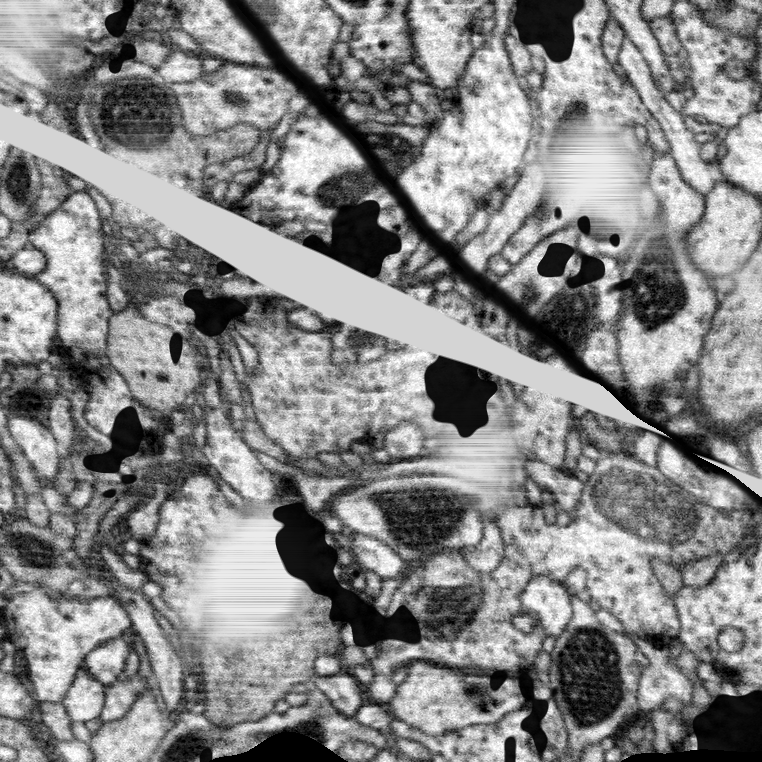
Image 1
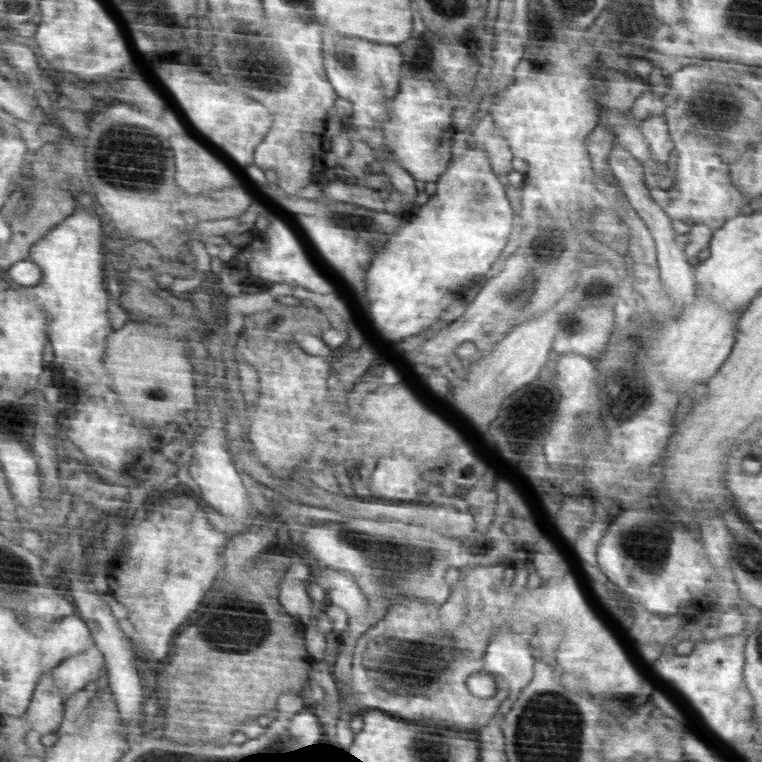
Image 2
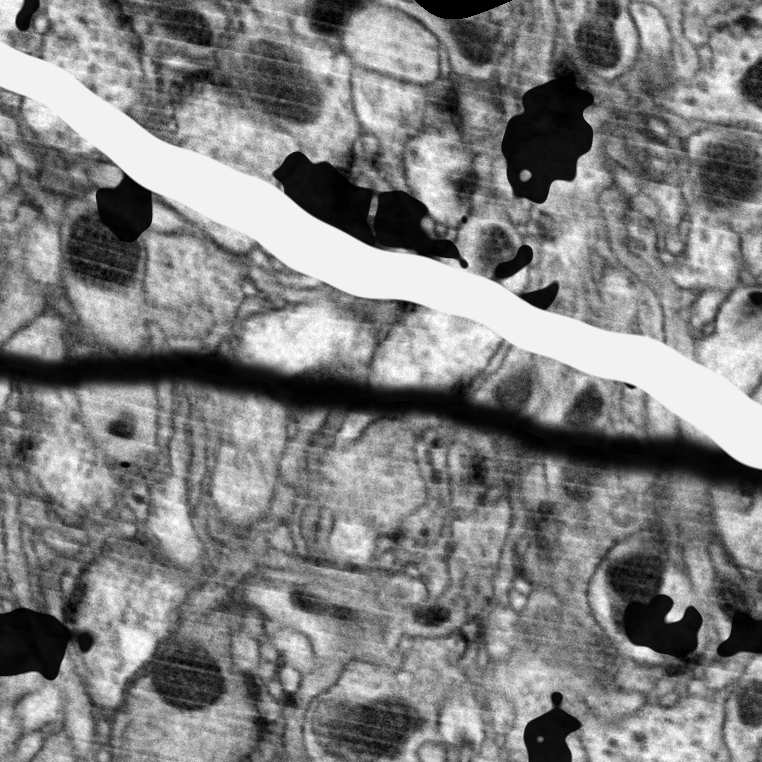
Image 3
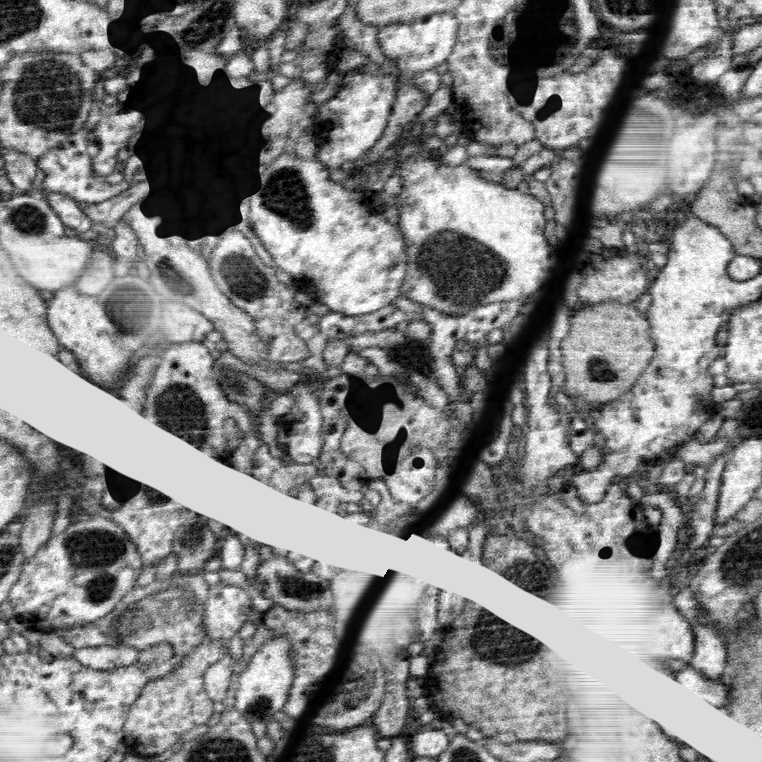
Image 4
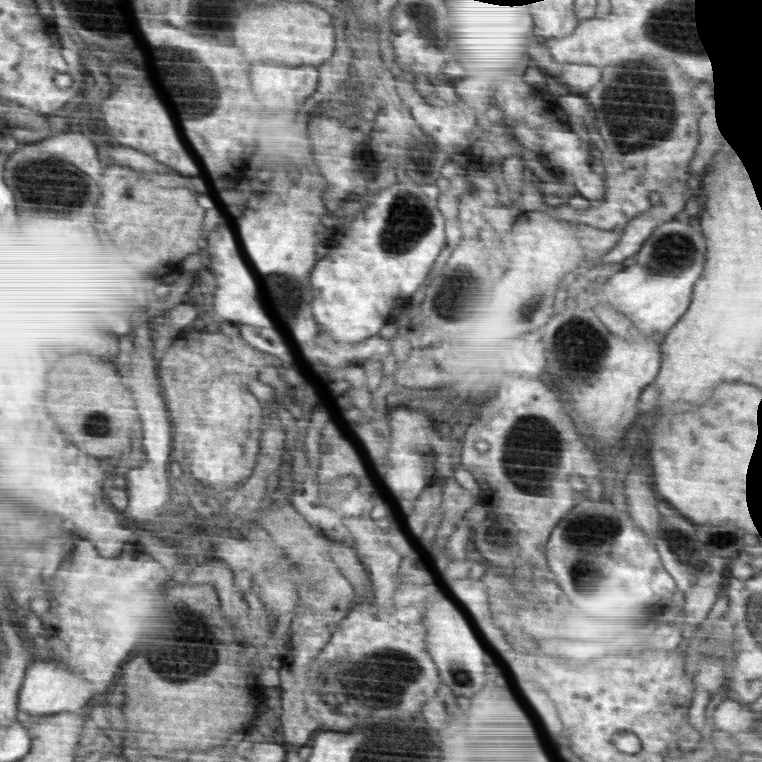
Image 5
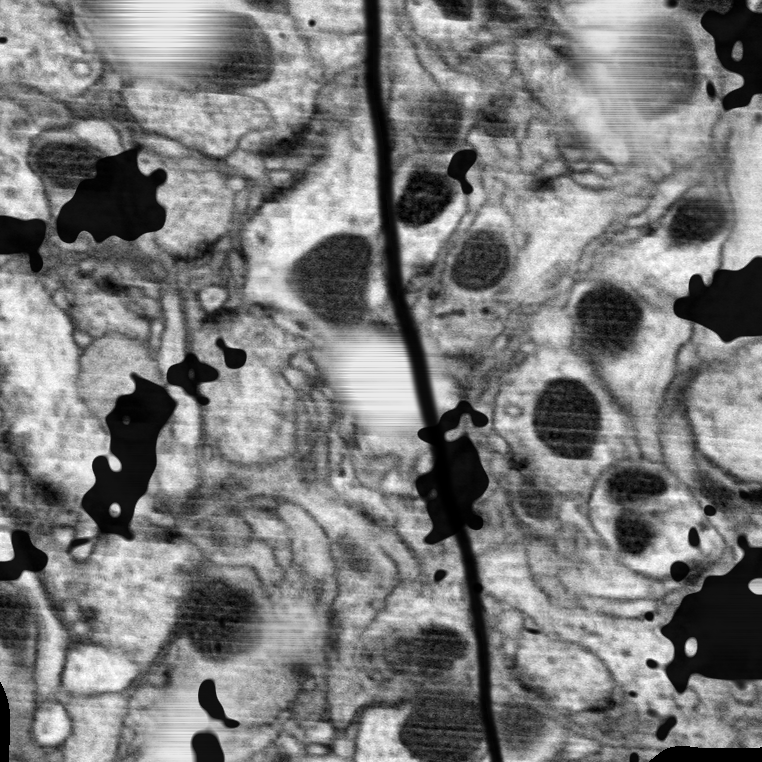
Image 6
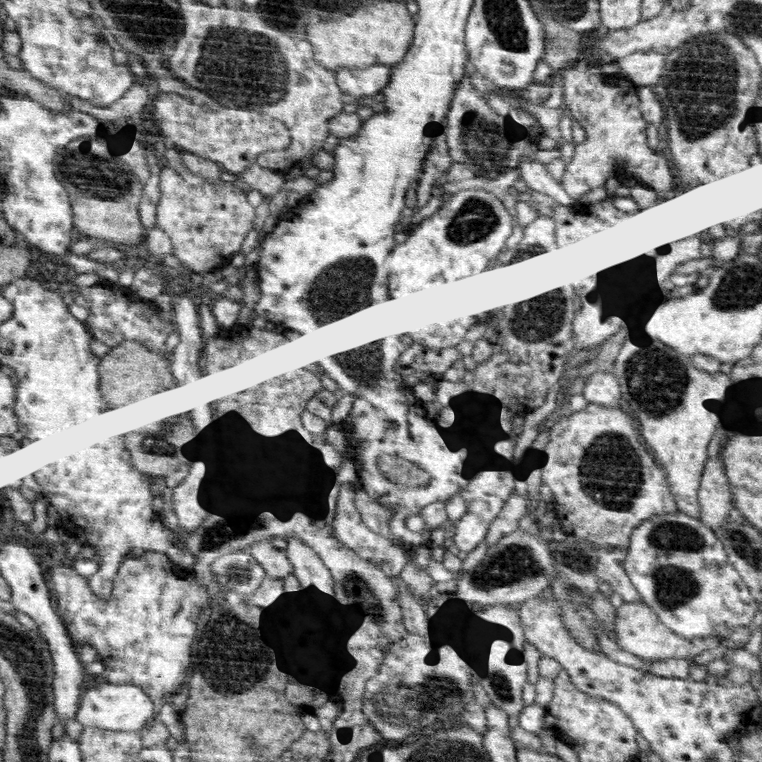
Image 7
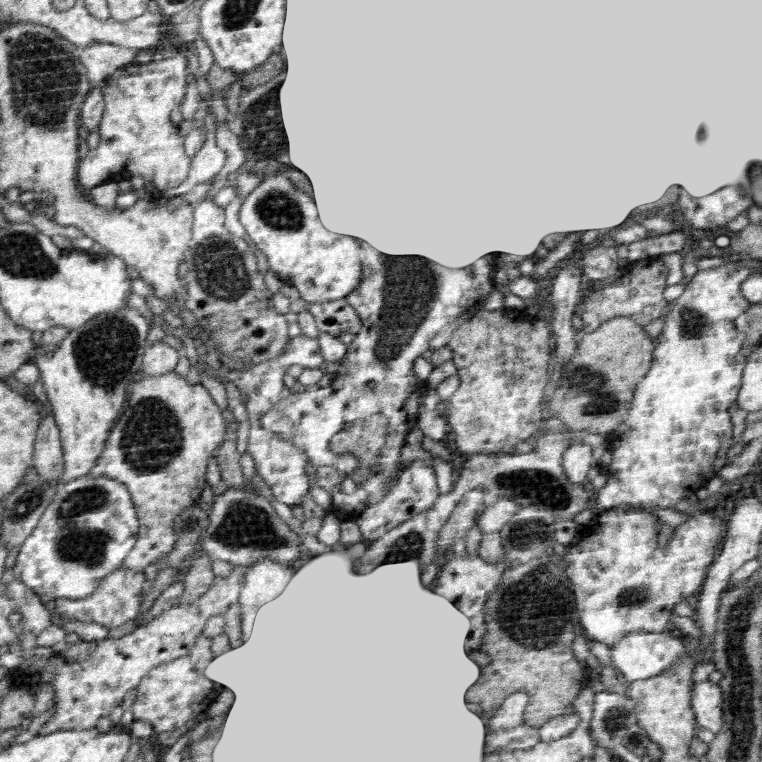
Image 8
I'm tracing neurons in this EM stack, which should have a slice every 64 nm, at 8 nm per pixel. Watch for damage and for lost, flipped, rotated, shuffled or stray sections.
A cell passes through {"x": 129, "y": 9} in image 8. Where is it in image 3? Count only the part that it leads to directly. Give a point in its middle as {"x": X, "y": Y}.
{"x": 656, "y": 36}

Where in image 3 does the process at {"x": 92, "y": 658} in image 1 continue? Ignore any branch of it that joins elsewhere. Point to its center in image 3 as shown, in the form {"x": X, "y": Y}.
{"x": 51, "y": 704}

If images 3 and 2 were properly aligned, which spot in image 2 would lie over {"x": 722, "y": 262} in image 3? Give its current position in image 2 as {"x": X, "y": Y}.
{"x": 713, "y": 193}

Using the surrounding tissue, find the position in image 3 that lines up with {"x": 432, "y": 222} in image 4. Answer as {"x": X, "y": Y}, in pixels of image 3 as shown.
{"x": 350, "y": 345}

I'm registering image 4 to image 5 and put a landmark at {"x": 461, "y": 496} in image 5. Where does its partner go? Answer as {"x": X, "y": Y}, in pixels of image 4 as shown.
{"x": 253, "y": 461}

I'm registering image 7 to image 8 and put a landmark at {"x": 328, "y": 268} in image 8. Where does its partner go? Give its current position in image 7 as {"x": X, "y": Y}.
{"x": 421, "y": 279}

